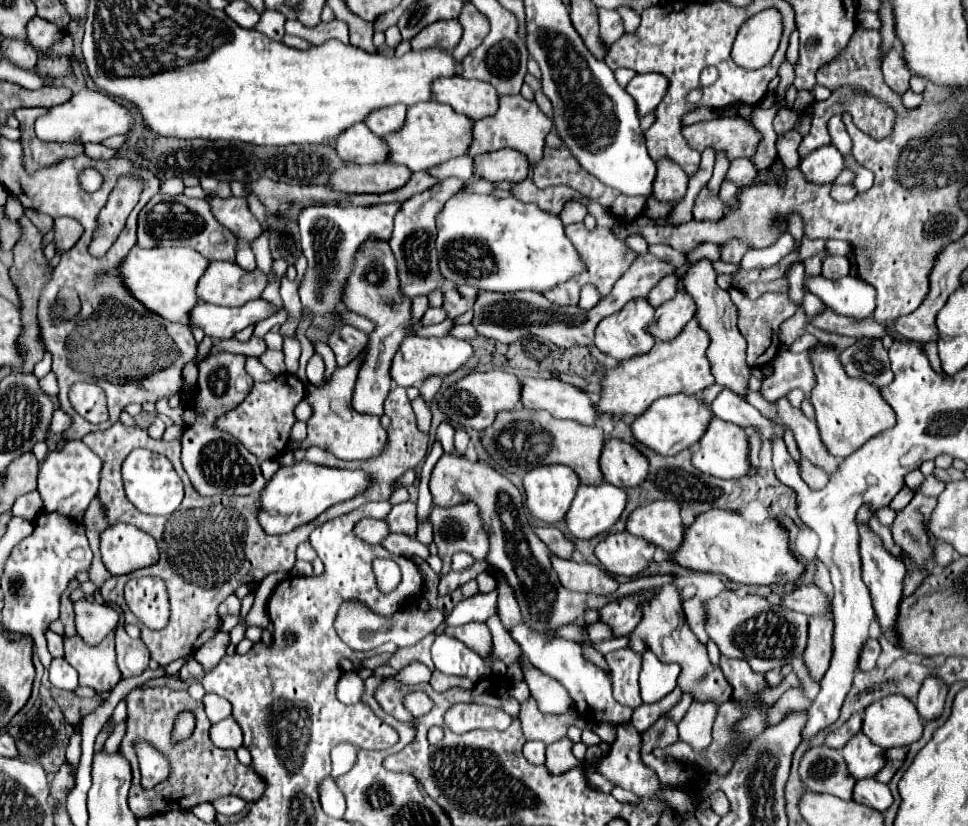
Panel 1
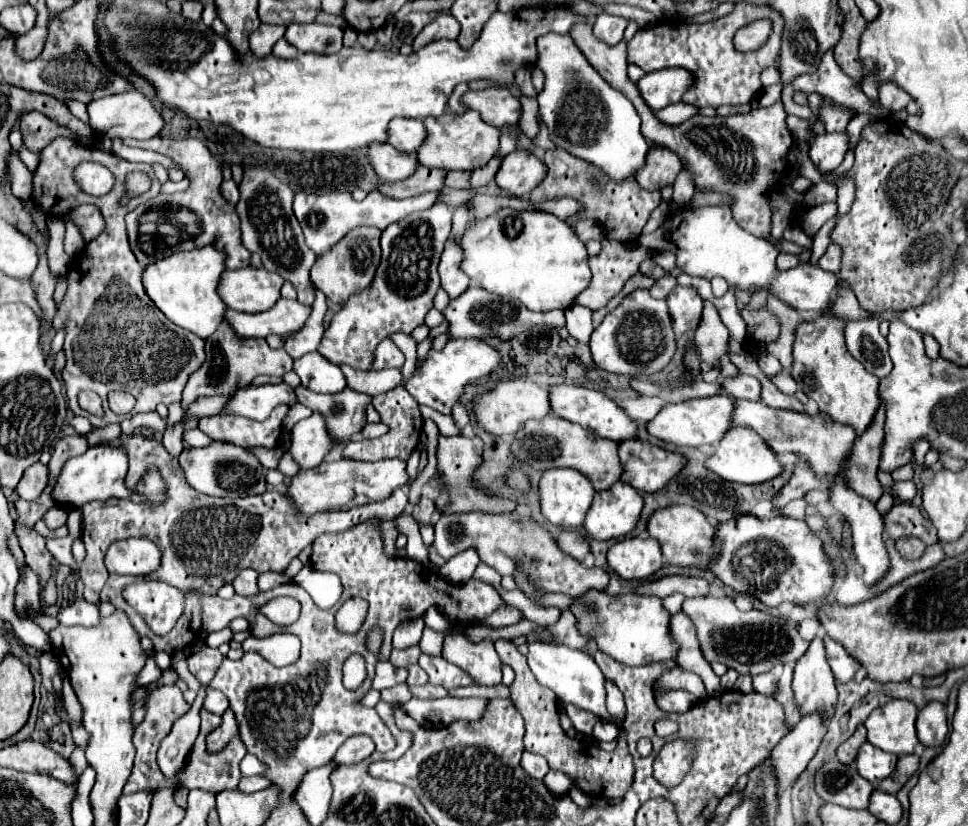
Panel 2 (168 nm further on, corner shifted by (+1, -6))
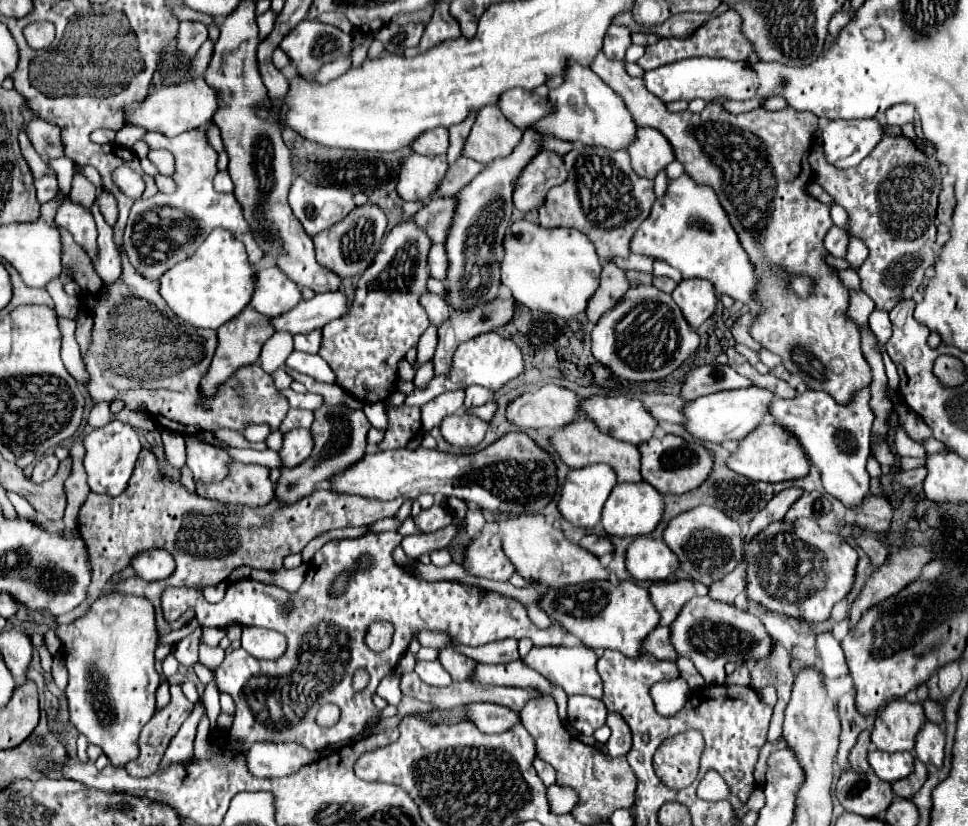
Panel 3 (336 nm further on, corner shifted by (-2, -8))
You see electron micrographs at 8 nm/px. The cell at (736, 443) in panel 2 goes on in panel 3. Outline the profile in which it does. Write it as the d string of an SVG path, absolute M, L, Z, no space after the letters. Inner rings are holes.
M764 419L760 423L760 427L756 427L750 435L746 435L740 441L738 449L726 461L726 467L730 467L734 473L754 479L754 481L778 483L778 481L790 481L790 479L804 477L810 469L810 463L808 463L802 447L798 445L798 441L792 435L788 435L788 431L784 431L782 427Z

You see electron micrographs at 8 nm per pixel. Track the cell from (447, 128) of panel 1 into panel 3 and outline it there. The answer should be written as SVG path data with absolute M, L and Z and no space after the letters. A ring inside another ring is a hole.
M496 105L482 107L482 111L476 115L476 123L472 125L470 135L466 137L462 155L488 165L498 157L508 157L520 139L522 131L514 127Z

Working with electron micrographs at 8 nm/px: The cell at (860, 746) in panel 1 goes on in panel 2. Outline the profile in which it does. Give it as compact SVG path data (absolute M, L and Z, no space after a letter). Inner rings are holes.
M863 743L859 753L857 753L857 759L855 759L855 765L859 769L859 773L871 781L871 783L877 783L885 777L889 777L895 767L897 767L897 755L891 755L891 753L885 753L885 751L879 751L875 745L871 743Z

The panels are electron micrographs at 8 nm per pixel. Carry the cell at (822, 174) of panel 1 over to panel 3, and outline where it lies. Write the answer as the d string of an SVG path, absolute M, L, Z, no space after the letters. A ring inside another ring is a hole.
M876 119L830 121L822 129L826 161L838 169L858 165L880 141L882 125Z

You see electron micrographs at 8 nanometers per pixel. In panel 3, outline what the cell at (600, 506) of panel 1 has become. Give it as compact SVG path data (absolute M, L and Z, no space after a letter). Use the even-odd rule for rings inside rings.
M618 483L602 511L602 529L608 537L640 537L640 535L650 535L654 527L658 525L660 517L664 511L664 501L662 495L650 487L648 483Z

